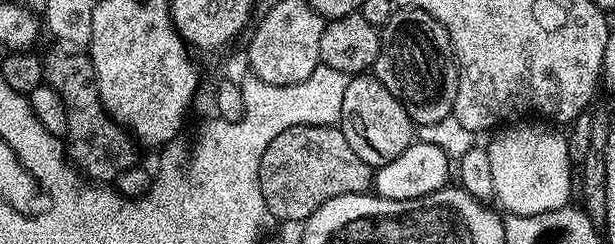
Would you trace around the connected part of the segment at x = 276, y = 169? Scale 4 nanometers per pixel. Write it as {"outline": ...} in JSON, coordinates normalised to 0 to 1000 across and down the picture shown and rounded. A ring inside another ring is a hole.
{"outline":[[[488,512],[459,545],[446,541],[434,586],[434,619],[428,619],[428,652],[421,668],[421,766],[431,803],[433,861],[441,865],[442,885],[446,873],[457,906],[493,914],[502,877],[535,816],[551,799],[597,791],[608,770],[608,680],[590,668],[590,652],[577,652],[577,676],[571,676],[574,660],[554,643],[558,627],[548,627],[535,660],[535,627],[528,619],[525,635],[525,619],[515,619],[515,594],[509,594],[509,578],[515,578],[509,561],[522,553],[509,537],[515,537],[515,512]],[[483,611],[489,611],[489,643],[483,635]],[[486,660],[493,676],[486,676]]]}

